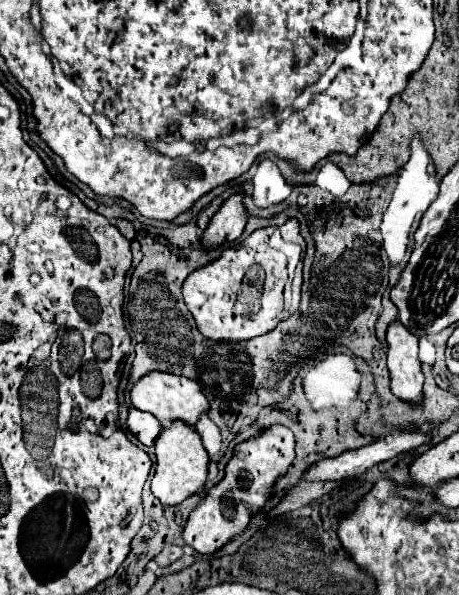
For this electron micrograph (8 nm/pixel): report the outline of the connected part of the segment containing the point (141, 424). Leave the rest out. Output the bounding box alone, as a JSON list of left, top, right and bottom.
[128,409,162,447]

